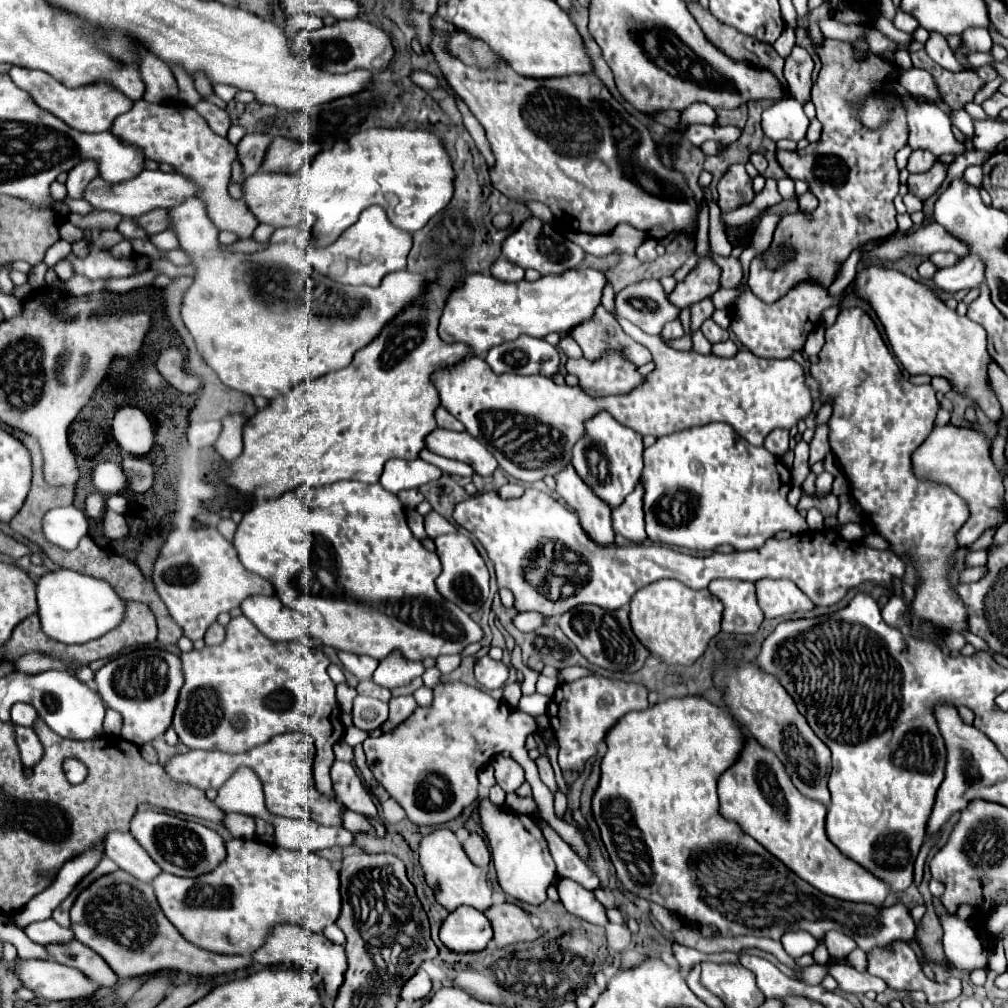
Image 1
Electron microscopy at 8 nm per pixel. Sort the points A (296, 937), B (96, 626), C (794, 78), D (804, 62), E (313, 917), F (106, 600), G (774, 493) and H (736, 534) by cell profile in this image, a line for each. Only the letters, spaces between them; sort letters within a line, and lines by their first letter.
A
B F
C D
E
G H

